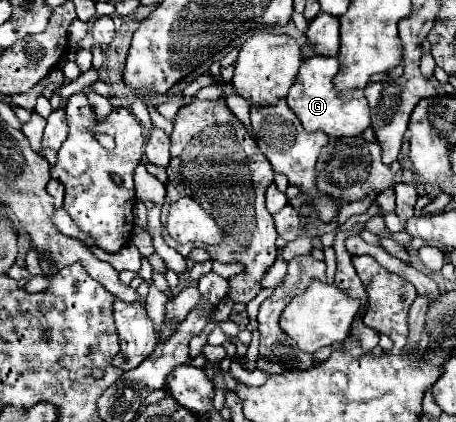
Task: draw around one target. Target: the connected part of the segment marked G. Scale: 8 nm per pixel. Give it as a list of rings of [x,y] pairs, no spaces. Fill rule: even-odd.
[[[327,56],[305,58],[287,94],[287,106],[297,114],[307,132],[321,130],[331,138],[359,136],[363,130],[371,126],[369,104],[363,96],[363,90],[349,90],[349,92],[335,90],[333,74],[337,74],[337,70],[339,70],[337,58],[327,58]]]

